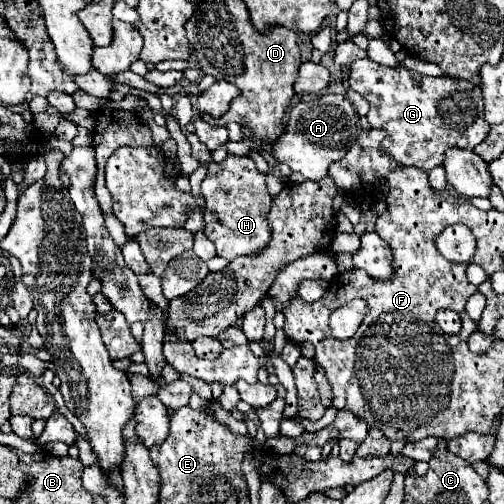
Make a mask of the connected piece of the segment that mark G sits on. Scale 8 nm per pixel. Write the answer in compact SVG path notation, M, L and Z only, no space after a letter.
M371 59L355 61L349 77L349 85L361 97L365 97L371 105L367 113L367 121L373 129L385 129L387 135L381 141L381 151L393 157L401 165L413 165L425 173L433 167L443 165L445 149L459 147L459 149L473 149L477 147L489 133L489 123L483 119L483 95L481 87L473 85L465 79L451 79L451 77L427 77L417 71L409 71L405 67L387 67L375 63Z

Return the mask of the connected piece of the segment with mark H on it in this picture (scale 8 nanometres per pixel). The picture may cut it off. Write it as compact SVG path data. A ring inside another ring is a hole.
M185 133L187 141L191 143L191 155L199 163L207 163L209 171L207 177L201 183L201 195L205 197L205 229L203 233L215 243L217 255L233 261L239 255L253 255L259 249L263 249L269 243L271 229L267 225L267 215L271 211L273 197L267 191L265 173L261 173L253 159L249 157L237 157L229 155L223 163L215 163L211 159L209 149L201 145L199 137L195 133Z

